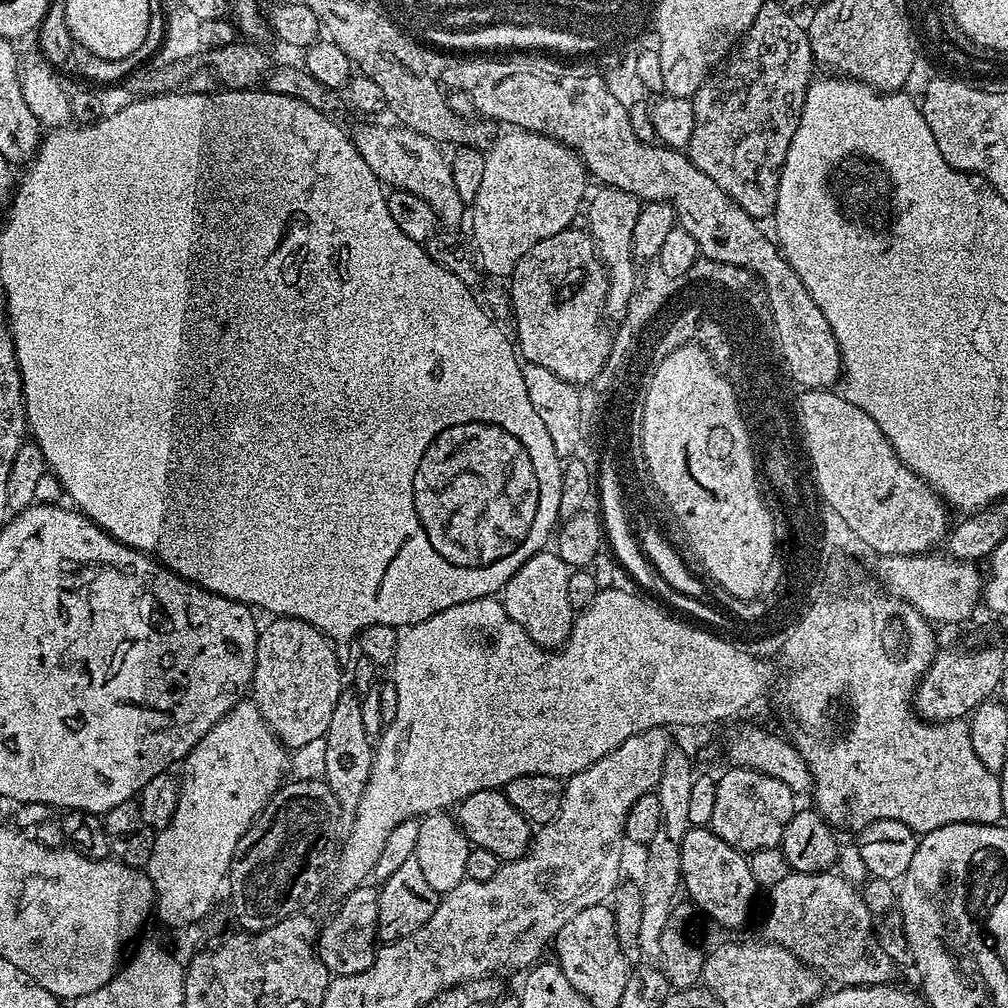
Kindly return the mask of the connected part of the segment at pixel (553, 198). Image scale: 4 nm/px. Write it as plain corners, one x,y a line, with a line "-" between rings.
508,130
504,137
487,149
482,170
482,183
470,201
470,220
472,216
472,236
476,239
476,252
484,263
484,268
492,276
511,277
518,266
522,254
530,246
538,246
542,238
558,234
573,223
580,199
584,196
586,169
580,157
571,148
548,136
536,132

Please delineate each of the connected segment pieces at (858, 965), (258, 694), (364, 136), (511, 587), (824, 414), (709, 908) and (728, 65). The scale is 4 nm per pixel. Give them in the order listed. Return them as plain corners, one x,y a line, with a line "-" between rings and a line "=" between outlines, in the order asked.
835,871
792,872
782,882
771,885
770,892
772,897
768,900
768,913
764,916
763,939
767,943
790,950
790,954
798,957
807,968
813,968
831,983
833,980
836,986
860,990
870,984
888,984
891,981
892,971
898,968
897,961
891,960
886,950
882,950
876,937
874,918
868,913
861,893
=
275,617
270,624
261,627
254,646
251,703
259,711
268,728
277,736
277,740
287,749
294,750
304,746
315,738
324,737
334,710
335,702
344,689
342,674
335,648
319,628
313,627
302,619
=
364,122
351,129
352,144
362,154
366,166
379,178
381,184
392,190
413,192
432,209
432,215
446,227
452,228
466,216
466,201
458,194
449,161
439,152
437,141
411,132
409,128
380,122
=
541,550
512,575
502,589
502,603
506,614
526,632
533,643
545,650
556,650
567,644
572,633
574,609
570,602
568,563
555,551
=
813,390
807,391
800,396
800,420
798,423
799,431
802,433
802,444
808,447
808,456
812,459
812,472
816,475
815,487
823,493
826,501
834,506
834,510
838,512
839,517
850,526
850,530
857,534
857,537
871,548
879,556
923,556
936,550
936,547
945,543
946,537
950,532
950,523
948,524
948,512
945,501
942,496
923,476
909,470
898,458
898,454
892,449
892,444
886,438
886,434
882,434
882,430
878,426
878,422
874,422
874,418
870,418
870,414
866,414
866,410
862,410
858,406
854,406
849,400
836,390
=
692,826
689,827
681,842
681,874
682,888
687,899
691,900
697,909
700,908
716,924
721,924
724,928
740,928
748,920
748,915
752,912
752,903
756,900
758,885
754,874
750,874
748,856
736,848
731,848
722,838
718,838
712,833
711,827
=
766,2
758,10
758,18
736,41
722,63
702,82
702,86
690,97
693,106
693,133
690,134
686,155
706,178
718,182
718,186
746,214
755,218
771,217
776,211
780,175
786,156
800,125
805,96
814,73
811,46
807,31
802,26
790,28
788,14

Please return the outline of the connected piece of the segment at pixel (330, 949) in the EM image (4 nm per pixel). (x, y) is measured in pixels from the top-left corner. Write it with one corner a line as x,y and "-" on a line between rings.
361,886
347,893
320,932
318,951
320,960
332,976
353,976
362,974
374,962
378,947
376,927
378,926
379,891
372,886

